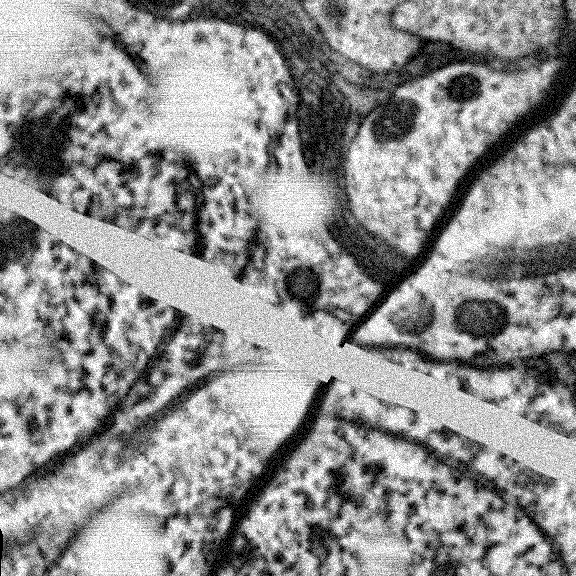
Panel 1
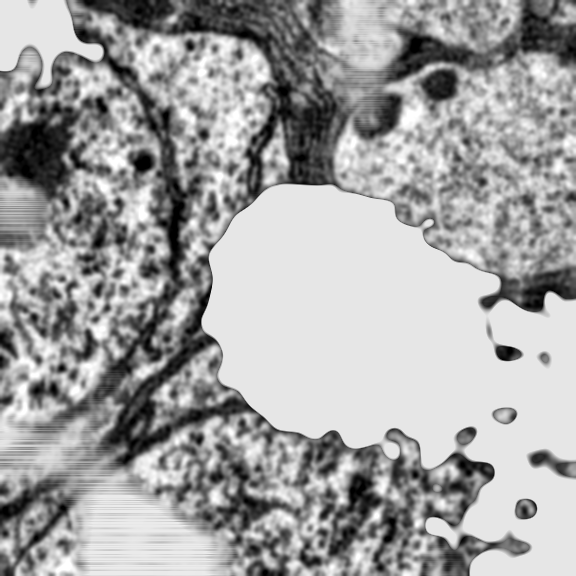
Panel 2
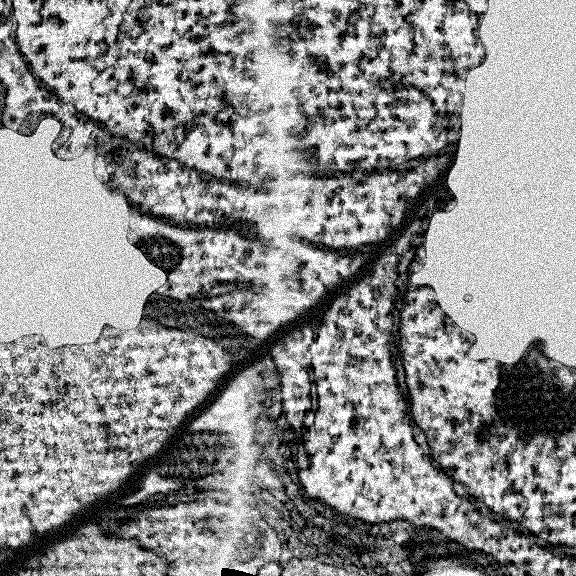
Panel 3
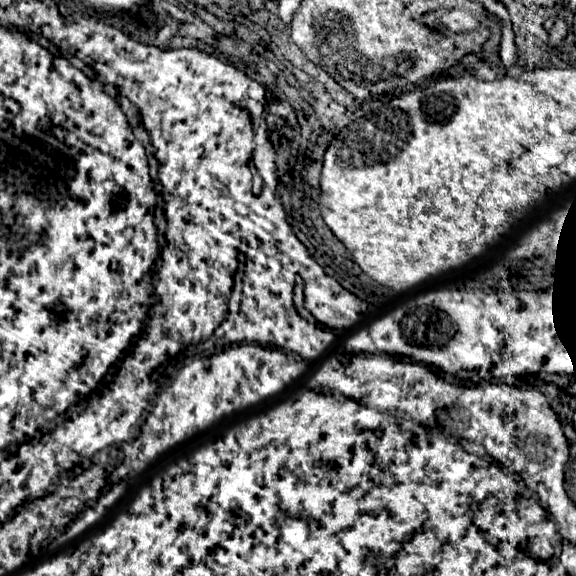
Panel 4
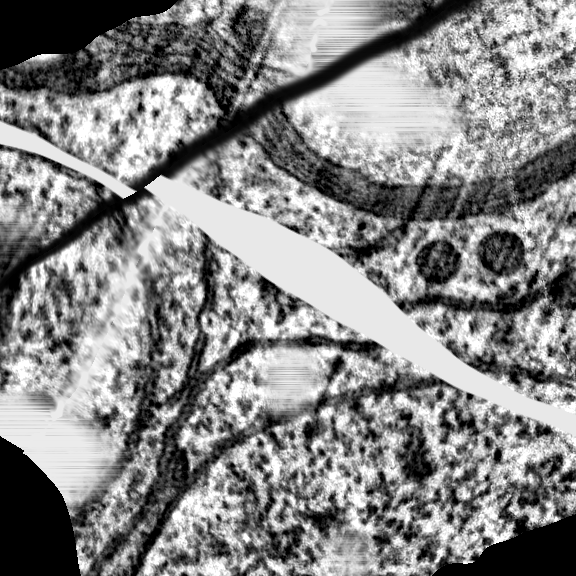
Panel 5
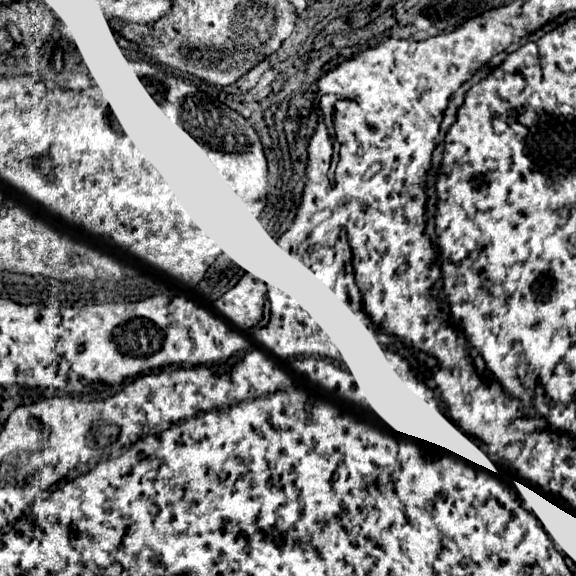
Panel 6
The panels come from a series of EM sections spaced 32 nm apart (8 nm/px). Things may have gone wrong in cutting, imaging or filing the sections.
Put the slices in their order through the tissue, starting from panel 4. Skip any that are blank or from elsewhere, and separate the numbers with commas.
4, 6, 3, 5, 2, 1

